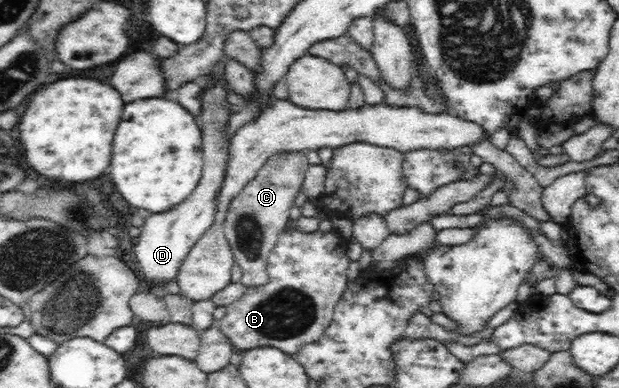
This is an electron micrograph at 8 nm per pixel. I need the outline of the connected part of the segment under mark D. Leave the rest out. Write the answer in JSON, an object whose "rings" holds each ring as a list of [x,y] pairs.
{"rings":[[[219,80],[203,89],[203,112],[198,121],[202,129],[204,149],[204,172],[191,194],[183,204],[169,210],[168,213],[146,216],[145,224],[140,228],[139,242],[133,248],[139,270],[143,278],[151,284],[173,282],[175,276],[180,278],[180,270],[189,250],[205,235],[205,230],[213,225],[218,210],[218,197],[223,178],[225,178],[225,162],[229,160],[229,141],[227,141],[227,124],[229,122],[229,102],[227,101],[227,81]]]}

